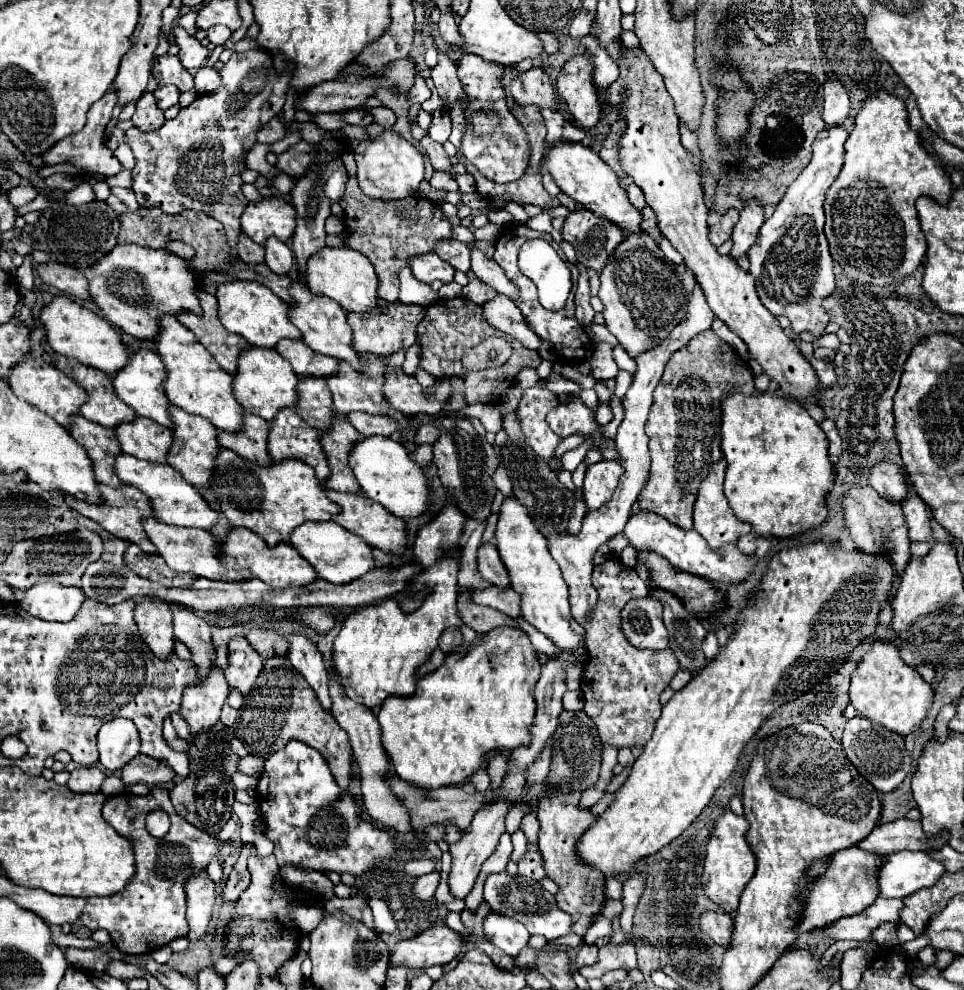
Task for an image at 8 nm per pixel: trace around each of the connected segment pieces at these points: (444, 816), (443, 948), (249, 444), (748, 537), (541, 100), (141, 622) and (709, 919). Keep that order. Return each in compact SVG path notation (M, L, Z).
M396 774L390 776L390 782L392 782L392 788L396 790L398 796L404 798L404 806L408 808L410 816L412 816L412 826L416 830L416 836L420 840L424 840L424 834L422 834L422 828L424 826L430 826L430 824L446 824L448 820L452 820L458 828L466 830L474 818L474 814L484 806L484 804L490 804L498 798L502 798L502 794L498 790L486 790L486 792L464 792L462 788L458 786L452 786L452 788L440 788L436 792L424 792L424 790L416 790L412 788L410 784L402 782L396 778Z
M432 926L416 938L396 942L390 956L392 966L406 966L412 972L422 972L428 966L444 966L462 954L464 936L448 926Z
M246 412L244 432L238 432L236 436L230 436L228 432L220 432L218 440L222 448L236 452L244 460L254 462L258 466L270 466L272 460L268 456L268 432L270 432L270 422Z
M754 532L744 534L744 536L738 540L738 546L740 546L746 554L754 554L754 552L756 552L756 534L754 534Z
M533 67L526 74L516 74L514 68L506 68L504 88L512 92L514 102L520 108L528 104L536 104L538 108L552 108L556 112L564 110L564 104L556 96L550 76L544 68Z
M140 600L134 608L134 620L142 640L158 658L168 658L174 654L172 610L164 600Z
M704 912L700 920L700 928L714 938L718 946L728 946L732 940L732 928L734 928L734 918L730 914L716 914L716 912Z

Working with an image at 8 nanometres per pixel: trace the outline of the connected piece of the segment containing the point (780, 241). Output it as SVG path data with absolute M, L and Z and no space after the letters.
M846 124L824 128L812 148L814 156L808 168L790 184L774 214L762 224L756 244L748 250L750 274L754 276L756 292L762 304L774 316L786 316L796 334L810 332L822 336L830 316L822 308L822 300L834 290L834 266L824 236L824 196L840 174L844 162L844 142L848 138Z

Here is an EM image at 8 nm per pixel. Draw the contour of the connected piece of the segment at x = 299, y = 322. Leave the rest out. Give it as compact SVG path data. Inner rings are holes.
M294 280L294 284L292 284L292 298L296 300L296 308L290 306L290 316L292 316L292 322L300 328L302 340L314 352L324 354L324 356L334 356L338 360L344 360L352 368L356 368L356 372L362 372L360 356L352 350L352 328L346 322L346 312L334 300L328 300L326 296L312 294L308 290L308 286L300 284L298 280Z

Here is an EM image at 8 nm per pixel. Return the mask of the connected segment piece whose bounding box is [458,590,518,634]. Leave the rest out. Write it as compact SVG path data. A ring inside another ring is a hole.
M462 590L462 594L458 596L458 608L460 608L460 616L462 616L464 624L470 626L476 634L486 634L498 626L518 628L518 624L510 616L496 612L494 608L476 606L476 604L472 604L472 600L464 600L464 596L468 596L468 592L472 592L472 590Z

